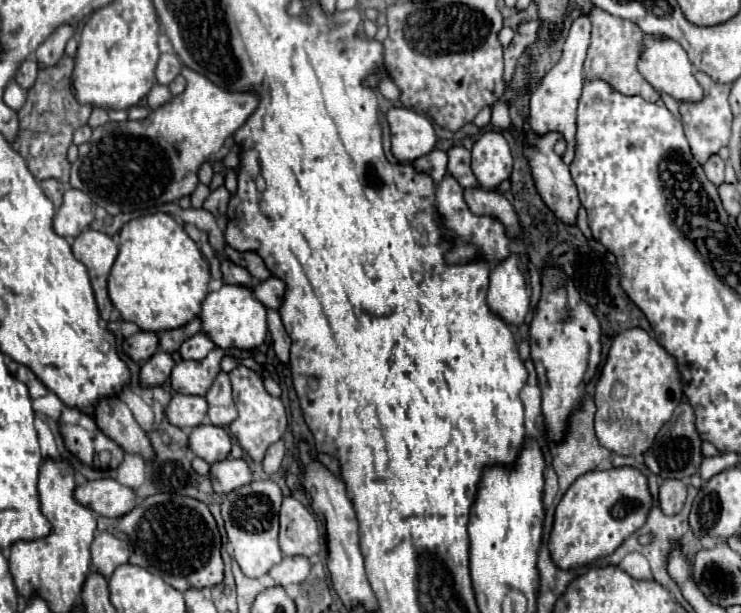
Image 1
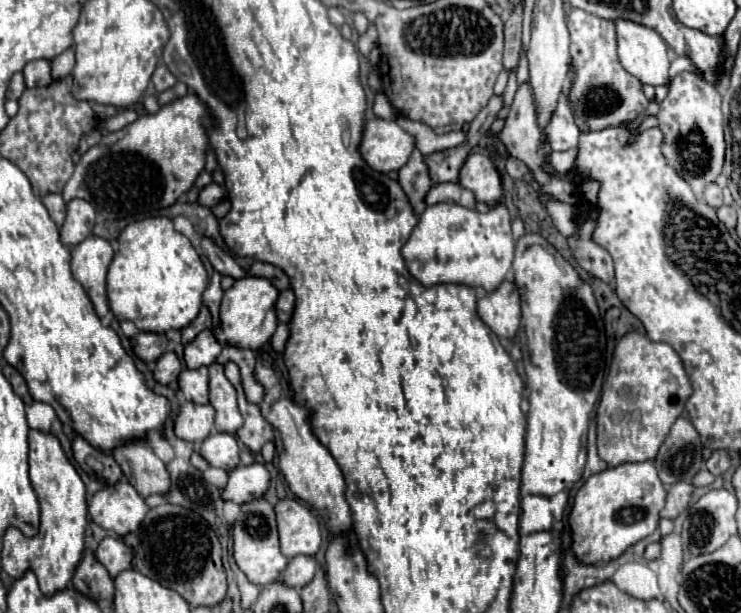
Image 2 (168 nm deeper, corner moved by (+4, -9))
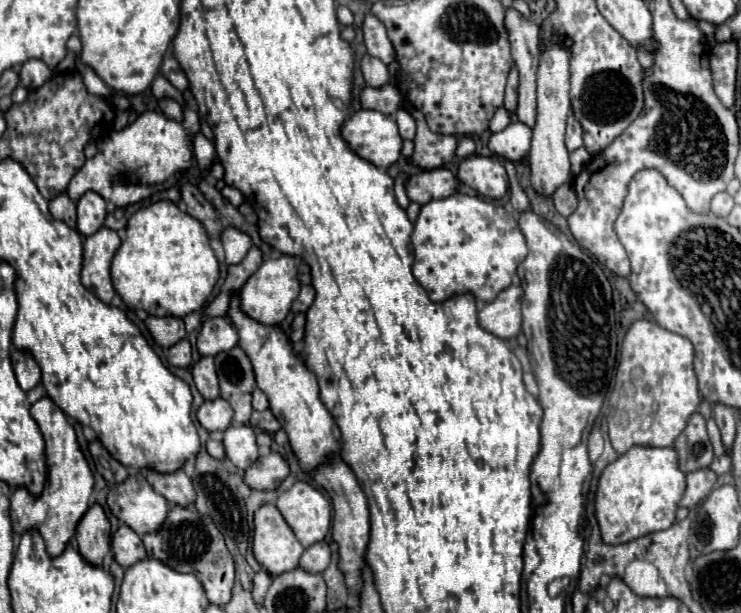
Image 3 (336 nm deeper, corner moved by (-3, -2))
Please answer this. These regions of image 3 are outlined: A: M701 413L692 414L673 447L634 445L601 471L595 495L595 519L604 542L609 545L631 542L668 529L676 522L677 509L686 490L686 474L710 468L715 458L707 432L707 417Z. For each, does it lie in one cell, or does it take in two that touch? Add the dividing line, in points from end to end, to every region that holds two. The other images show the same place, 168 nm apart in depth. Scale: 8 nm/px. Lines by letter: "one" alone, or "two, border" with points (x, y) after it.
A: two, border (673, 446), (677, 452), (679, 468), (685, 474)

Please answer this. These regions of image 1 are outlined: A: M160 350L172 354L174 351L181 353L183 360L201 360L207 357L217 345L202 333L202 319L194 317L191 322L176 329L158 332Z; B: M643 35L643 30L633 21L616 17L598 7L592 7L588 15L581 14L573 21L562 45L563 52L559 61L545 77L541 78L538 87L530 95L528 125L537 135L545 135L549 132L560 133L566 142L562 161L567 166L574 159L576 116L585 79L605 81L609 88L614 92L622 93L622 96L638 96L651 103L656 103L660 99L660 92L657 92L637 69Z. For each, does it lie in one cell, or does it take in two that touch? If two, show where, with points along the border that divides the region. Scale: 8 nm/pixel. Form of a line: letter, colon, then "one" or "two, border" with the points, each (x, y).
A: two, border (201, 332), (196, 332), (186, 339), (178, 350)
B: two, border (588, 15), (590, 33), (583, 61), (583, 76), (585, 78)

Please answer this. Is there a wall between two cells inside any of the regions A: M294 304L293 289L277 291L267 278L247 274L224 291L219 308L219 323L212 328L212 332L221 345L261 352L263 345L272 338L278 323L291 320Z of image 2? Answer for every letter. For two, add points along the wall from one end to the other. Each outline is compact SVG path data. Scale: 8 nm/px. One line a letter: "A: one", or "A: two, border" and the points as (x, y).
A: two, border (280, 291), (275, 303), (275, 317), (278, 322)

